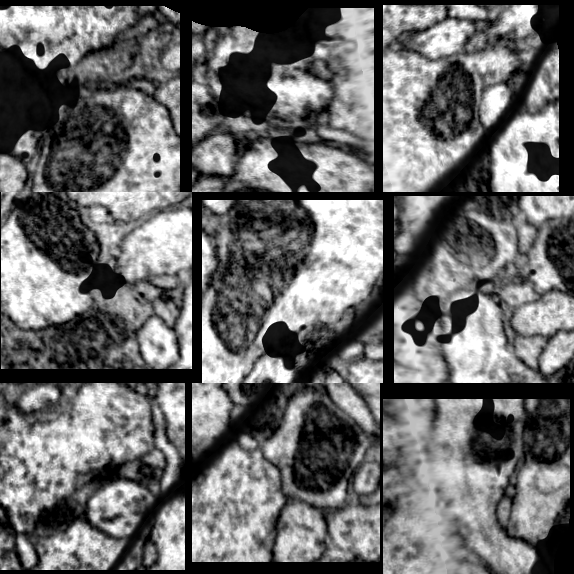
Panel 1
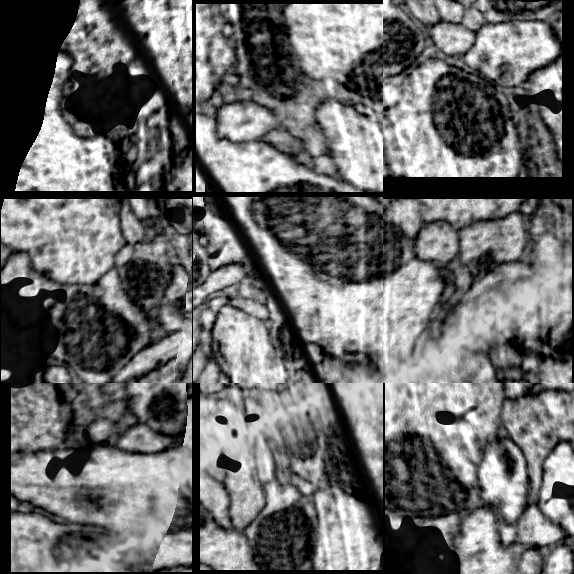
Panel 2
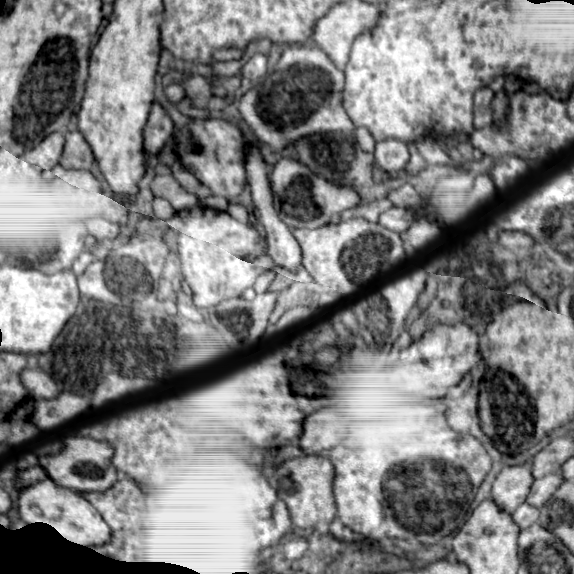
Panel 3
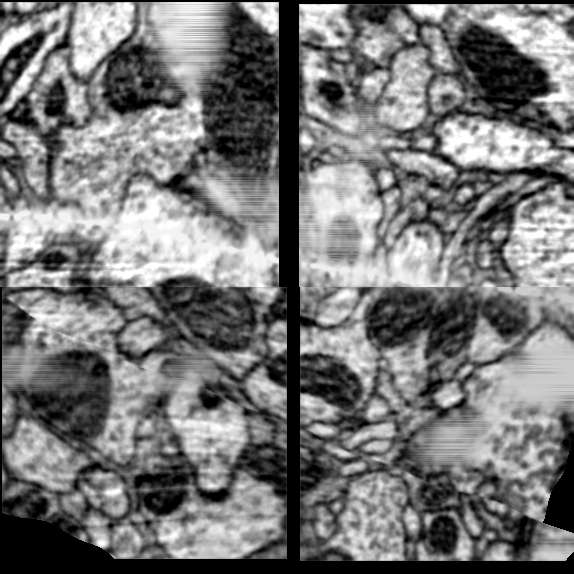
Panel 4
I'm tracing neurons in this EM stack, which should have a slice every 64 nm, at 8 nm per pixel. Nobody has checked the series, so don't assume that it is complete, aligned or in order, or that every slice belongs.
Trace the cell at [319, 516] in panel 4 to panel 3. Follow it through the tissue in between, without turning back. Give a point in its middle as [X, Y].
[516, 238]

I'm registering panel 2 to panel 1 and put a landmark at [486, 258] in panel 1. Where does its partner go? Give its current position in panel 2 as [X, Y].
[289, 442]

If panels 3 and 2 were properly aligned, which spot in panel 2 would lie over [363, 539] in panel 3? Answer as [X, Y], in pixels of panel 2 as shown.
[525, 165]

